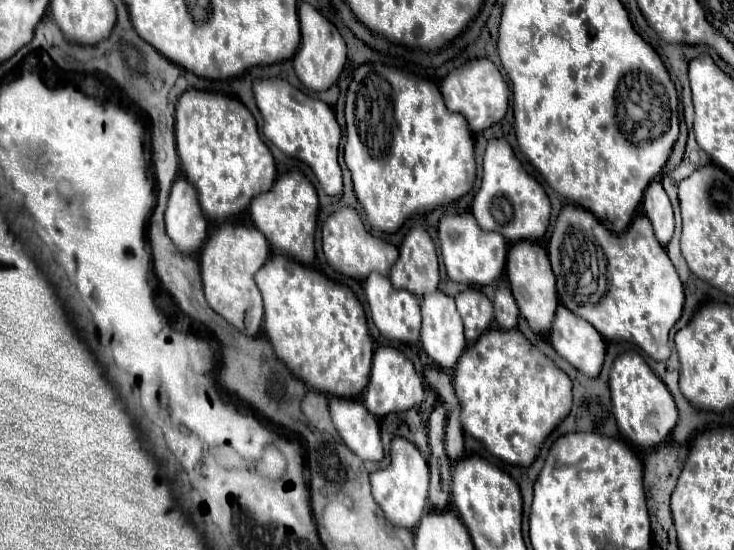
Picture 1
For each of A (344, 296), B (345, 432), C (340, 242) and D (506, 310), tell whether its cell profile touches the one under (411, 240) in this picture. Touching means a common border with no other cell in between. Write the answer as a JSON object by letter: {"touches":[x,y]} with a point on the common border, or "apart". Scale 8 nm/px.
{"A":"apart","B":"apart","C":{"touches":[394,263]},"D":"apart"}

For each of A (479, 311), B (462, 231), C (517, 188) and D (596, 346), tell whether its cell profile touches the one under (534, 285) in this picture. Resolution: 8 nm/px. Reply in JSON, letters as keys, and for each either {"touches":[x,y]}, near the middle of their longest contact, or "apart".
{"A":"apart","B":{"touches":[506,261]},"C":{"touches":[525,240]},"D":{"touches":[553,320]}}

